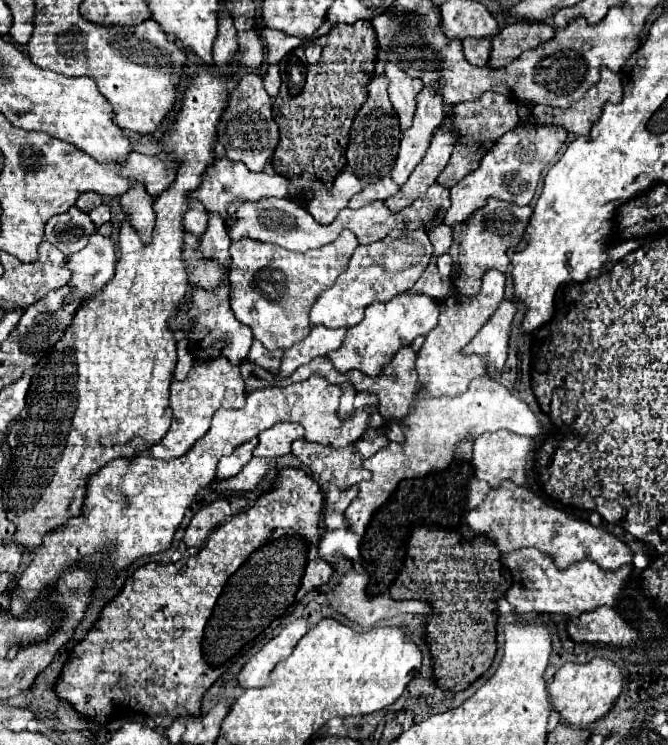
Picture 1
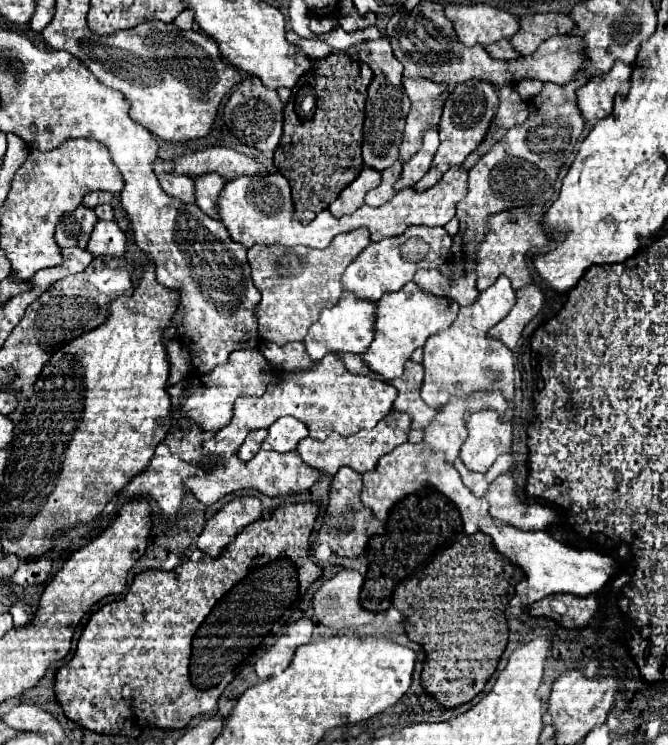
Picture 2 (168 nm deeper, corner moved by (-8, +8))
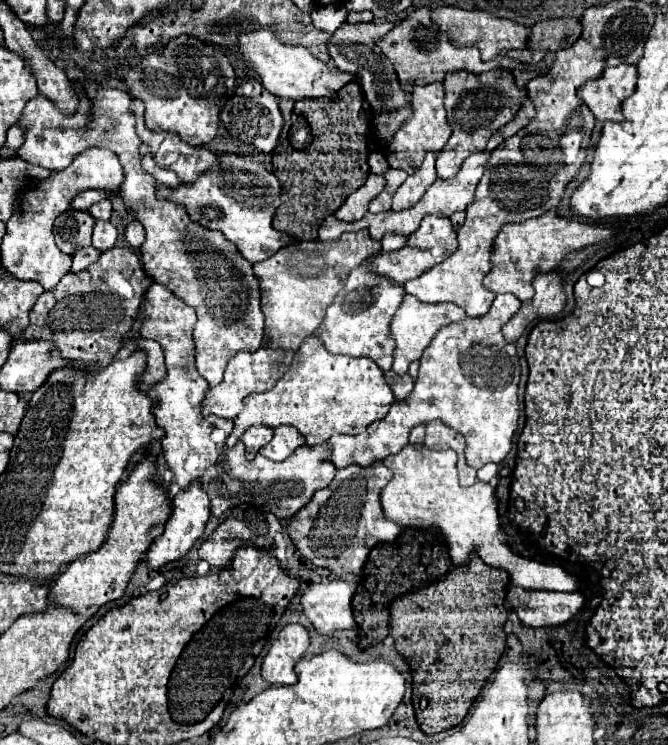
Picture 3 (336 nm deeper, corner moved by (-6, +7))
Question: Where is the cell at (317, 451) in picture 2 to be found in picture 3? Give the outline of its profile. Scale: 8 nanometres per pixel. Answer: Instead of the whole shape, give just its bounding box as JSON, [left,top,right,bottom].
[332,294,522,470]

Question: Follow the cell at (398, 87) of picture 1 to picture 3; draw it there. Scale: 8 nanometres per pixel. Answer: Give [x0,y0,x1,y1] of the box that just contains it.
[386,82,452,174]

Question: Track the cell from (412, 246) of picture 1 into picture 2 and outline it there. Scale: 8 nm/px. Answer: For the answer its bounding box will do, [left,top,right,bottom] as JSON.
[342,227,452,301]

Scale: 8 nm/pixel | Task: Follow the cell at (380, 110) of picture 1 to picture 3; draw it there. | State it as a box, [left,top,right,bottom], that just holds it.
[328,21,410,114]

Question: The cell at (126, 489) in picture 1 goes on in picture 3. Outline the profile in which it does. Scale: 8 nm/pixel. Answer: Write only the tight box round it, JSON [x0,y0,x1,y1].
[226,336,394,448]

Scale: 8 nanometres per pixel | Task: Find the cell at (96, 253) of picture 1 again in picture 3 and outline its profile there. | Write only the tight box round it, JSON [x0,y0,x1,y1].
[92,220,116,250]

